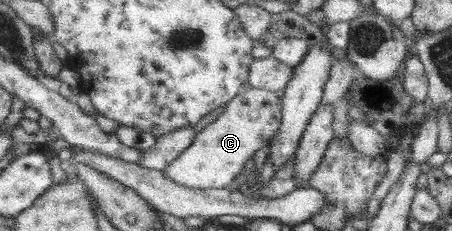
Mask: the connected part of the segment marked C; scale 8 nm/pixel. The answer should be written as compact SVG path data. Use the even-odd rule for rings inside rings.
M251 87L232 100L225 111L218 116L216 121L208 125L205 129L197 133L197 138L173 164L165 170L169 177L179 181L179 184L187 185L191 188L230 188L237 176L243 175L243 170L247 166L249 159L261 150L269 148L274 142L274 138L279 136L279 132L284 124L284 97L275 91L262 88Z

